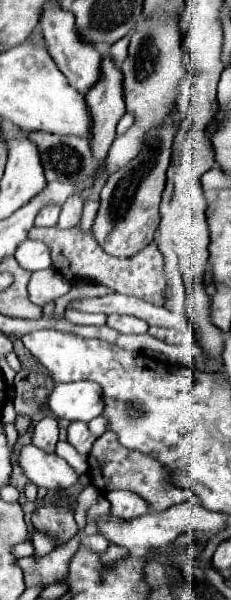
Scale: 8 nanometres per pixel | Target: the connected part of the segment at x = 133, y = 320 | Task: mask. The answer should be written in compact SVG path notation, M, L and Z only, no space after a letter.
M108 315L108 327L120 333L146 333L148 323L130 315Z

